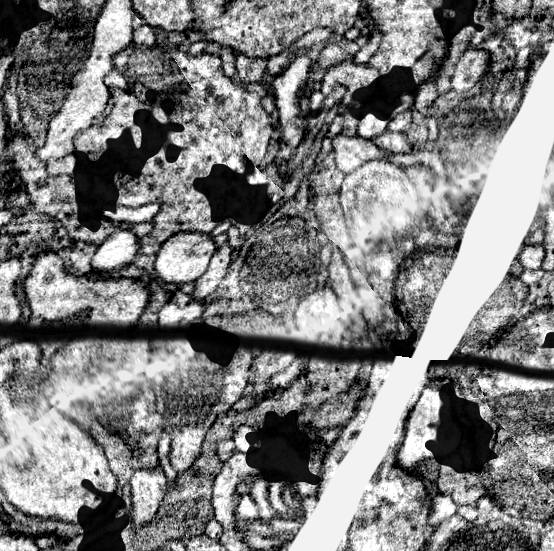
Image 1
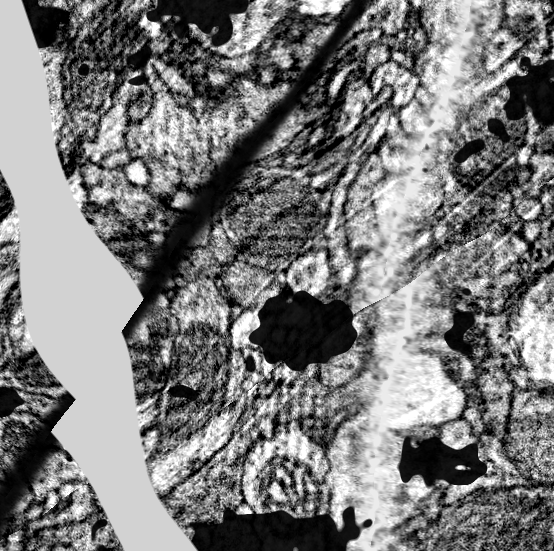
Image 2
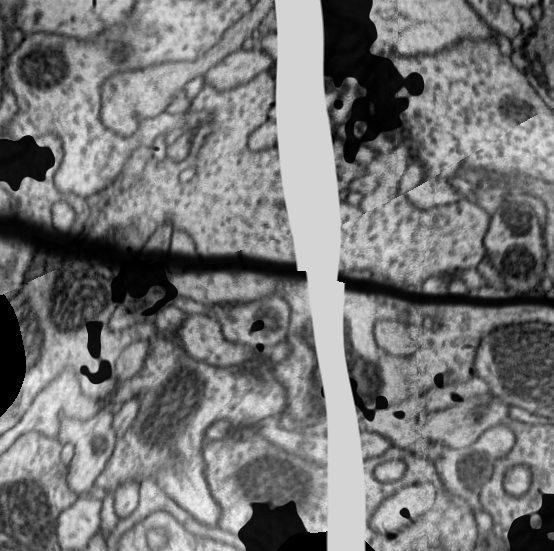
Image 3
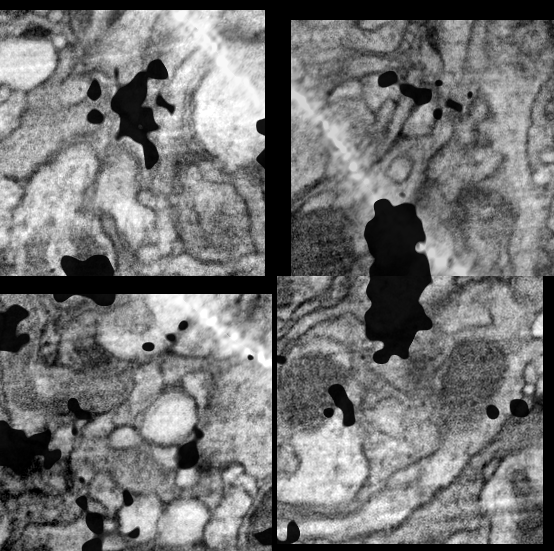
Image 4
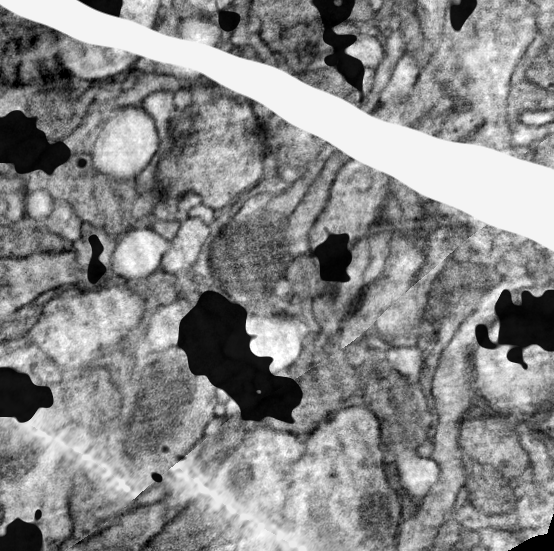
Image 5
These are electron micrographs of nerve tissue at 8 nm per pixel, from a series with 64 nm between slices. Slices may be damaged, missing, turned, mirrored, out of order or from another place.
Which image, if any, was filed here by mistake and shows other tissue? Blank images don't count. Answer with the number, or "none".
3

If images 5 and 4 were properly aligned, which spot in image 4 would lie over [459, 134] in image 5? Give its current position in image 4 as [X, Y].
[479, 170]

